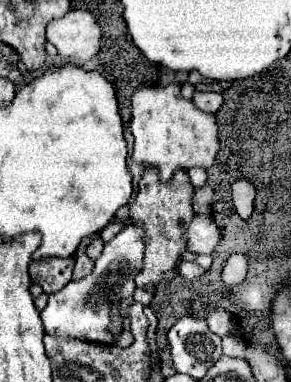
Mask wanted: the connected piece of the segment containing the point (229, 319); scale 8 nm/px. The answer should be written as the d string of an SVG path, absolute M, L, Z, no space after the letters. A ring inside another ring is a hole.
M213 311L207 315L207 325L219 337L227 337L233 329L233 315L229 311Z

